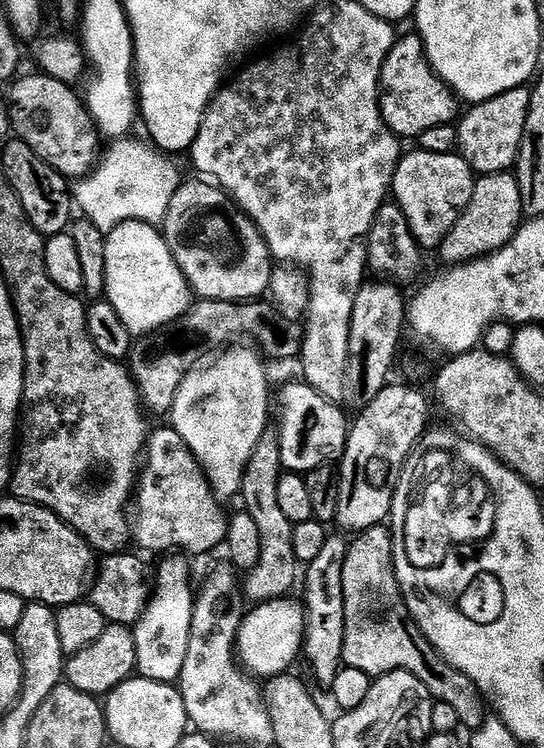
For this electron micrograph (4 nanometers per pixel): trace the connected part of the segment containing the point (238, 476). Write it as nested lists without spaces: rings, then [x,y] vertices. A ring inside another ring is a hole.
[[[232,348],[224,352],[209,368],[193,370],[185,376],[170,409],[171,427],[175,428],[186,442],[196,460],[205,468],[205,475],[219,497],[241,495],[244,486],[244,471],[254,454],[254,446],[269,427],[268,424],[268,372],[256,352],[248,348]]]

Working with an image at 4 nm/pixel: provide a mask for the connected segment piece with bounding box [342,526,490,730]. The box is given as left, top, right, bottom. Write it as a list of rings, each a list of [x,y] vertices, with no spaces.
[[[381,526],[361,532],[348,545],[346,562],[342,566],[342,590],[346,602],[344,664],[373,678],[391,672],[414,674],[422,686],[430,689],[433,701],[441,700],[454,706],[465,729],[480,728],[490,716],[486,698],[462,670],[450,666],[450,662],[436,653],[436,647],[424,637],[417,617],[412,617],[396,577],[398,548],[392,545],[392,536],[386,529]]]

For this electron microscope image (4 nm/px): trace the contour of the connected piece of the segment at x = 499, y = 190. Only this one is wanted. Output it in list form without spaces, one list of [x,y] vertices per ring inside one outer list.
[[[511,171],[483,173],[474,186],[474,194],[472,201],[468,204],[468,209],[460,215],[458,222],[454,222],[450,234],[439,246],[438,255],[445,260],[445,265],[455,266],[457,264],[468,264],[472,260],[501,252],[516,236],[516,231],[518,231],[524,219],[522,190],[518,186],[515,175]]]

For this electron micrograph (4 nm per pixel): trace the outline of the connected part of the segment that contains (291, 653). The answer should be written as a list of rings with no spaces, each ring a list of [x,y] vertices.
[[[292,598],[265,600],[257,603],[256,608],[245,615],[240,627],[238,656],[243,667],[253,677],[271,678],[285,675],[288,668],[302,656],[304,637],[306,635],[306,609],[303,603],[292,601]]]

